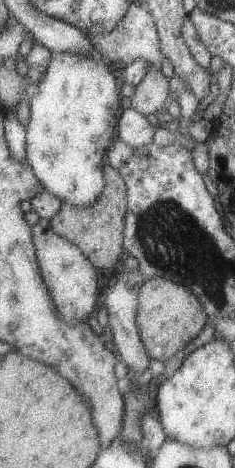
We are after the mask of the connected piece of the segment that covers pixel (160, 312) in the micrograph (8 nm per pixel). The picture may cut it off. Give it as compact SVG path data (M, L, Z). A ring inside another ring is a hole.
M160 277L145 281L139 290L137 325L152 360L166 362L204 330L206 311L198 297L185 286Z

